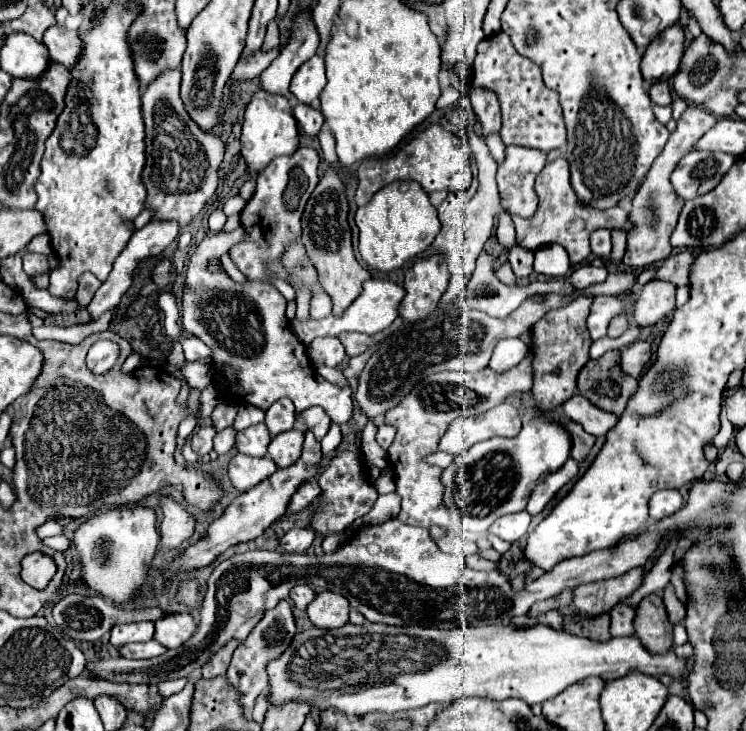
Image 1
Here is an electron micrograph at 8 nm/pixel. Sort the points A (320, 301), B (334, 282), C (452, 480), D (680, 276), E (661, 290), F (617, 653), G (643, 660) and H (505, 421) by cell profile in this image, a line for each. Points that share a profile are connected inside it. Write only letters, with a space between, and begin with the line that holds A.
A
B
C
D
E
F G
H

